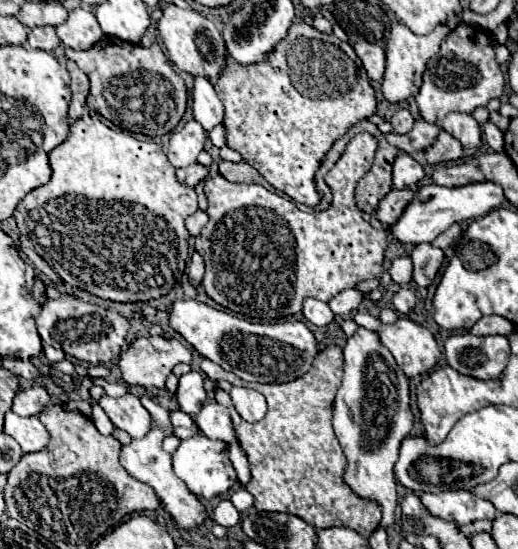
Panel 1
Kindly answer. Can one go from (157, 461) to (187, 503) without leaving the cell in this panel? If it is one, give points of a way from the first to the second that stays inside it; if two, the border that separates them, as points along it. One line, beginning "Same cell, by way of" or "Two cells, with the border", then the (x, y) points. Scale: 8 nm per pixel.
Same cell, by way of (171, 481)

